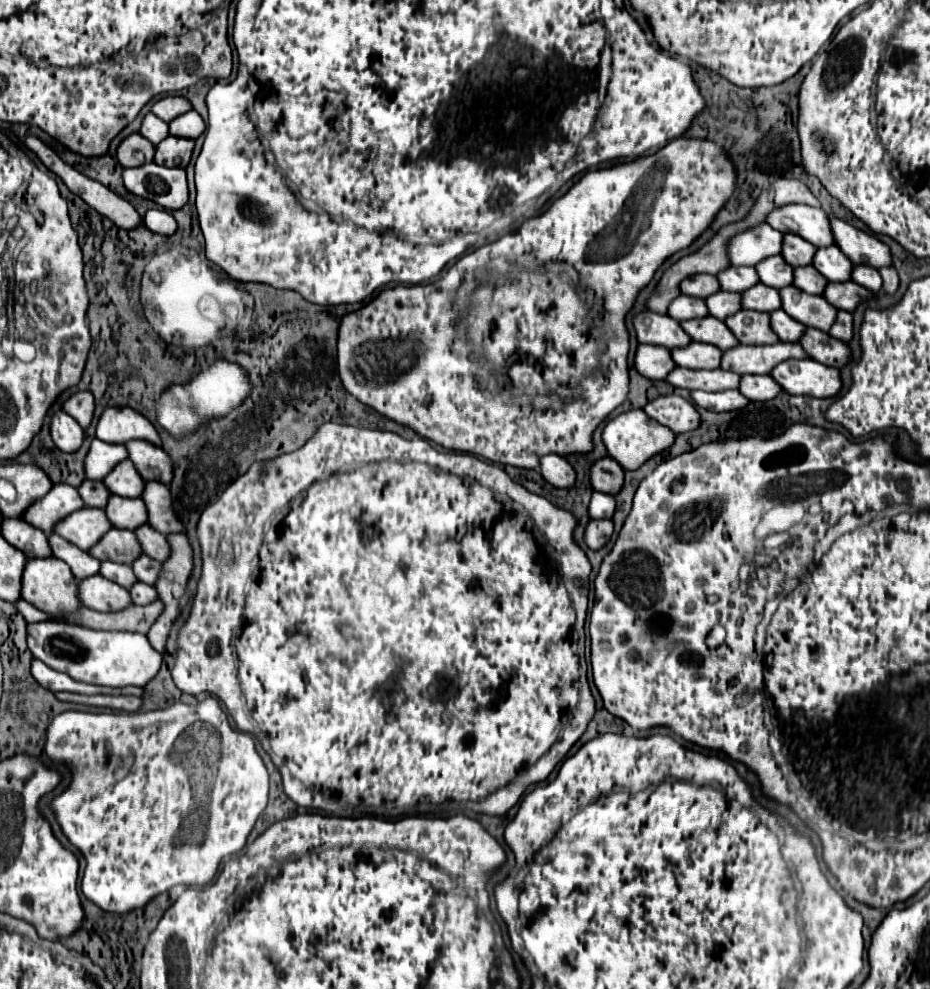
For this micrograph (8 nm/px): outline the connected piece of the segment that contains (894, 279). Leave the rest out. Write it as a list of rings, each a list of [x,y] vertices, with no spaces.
[[[884,267],[880,269],[880,275],[884,279],[884,293],[888,295],[894,295],[896,289],[898,289],[898,273],[894,267]]]

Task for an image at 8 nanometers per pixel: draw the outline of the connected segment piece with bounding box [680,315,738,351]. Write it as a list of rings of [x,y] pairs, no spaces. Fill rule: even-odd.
[[[708,315],[704,319],[690,319],[690,321],[682,321],[680,325],[692,337],[692,341],[710,343],[722,351],[738,345],[738,339],[734,337],[734,333],[726,327],[724,321],[720,321],[716,317]]]

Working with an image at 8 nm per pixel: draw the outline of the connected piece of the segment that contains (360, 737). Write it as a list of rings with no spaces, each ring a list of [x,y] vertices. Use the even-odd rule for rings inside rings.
[[[324,423],[298,451],[268,461],[256,461],[248,473],[236,479],[224,495],[202,512],[198,537],[202,541],[204,569],[190,621],[186,621],[178,639],[172,679],[176,687],[188,695],[210,693],[218,697],[228,707],[238,729],[252,733],[262,743],[282,775],[284,793],[300,807],[314,807],[326,813],[372,807],[388,809],[398,815],[408,813],[408,809],[418,803],[448,803],[452,809],[466,807],[476,813],[504,815],[530,785],[544,781],[554,771],[570,747],[582,737],[596,711],[586,681],[586,669],[584,665],[580,667],[592,567],[582,547],[574,541],[574,529],[576,517],[570,511],[558,509],[544,497],[530,493],[520,483],[514,483],[504,469],[484,459],[464,453],[438,453],[424,439],[406,441],[388,431]],[[534,527],[544,531],[548,547],[554,549],[554,553],[548,551],[546,555],[546,545],[538,543],[532,535]]]

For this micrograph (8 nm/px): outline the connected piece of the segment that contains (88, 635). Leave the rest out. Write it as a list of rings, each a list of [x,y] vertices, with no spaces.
[[[40,621],[28,625],[28,649],[34,659],[44,661],[52,669],[64,671],[76,681],[106,687],[144,687],[162,667],[162,655],[146,641],[146,635],[126,631],[94,631],[74,623]]]

